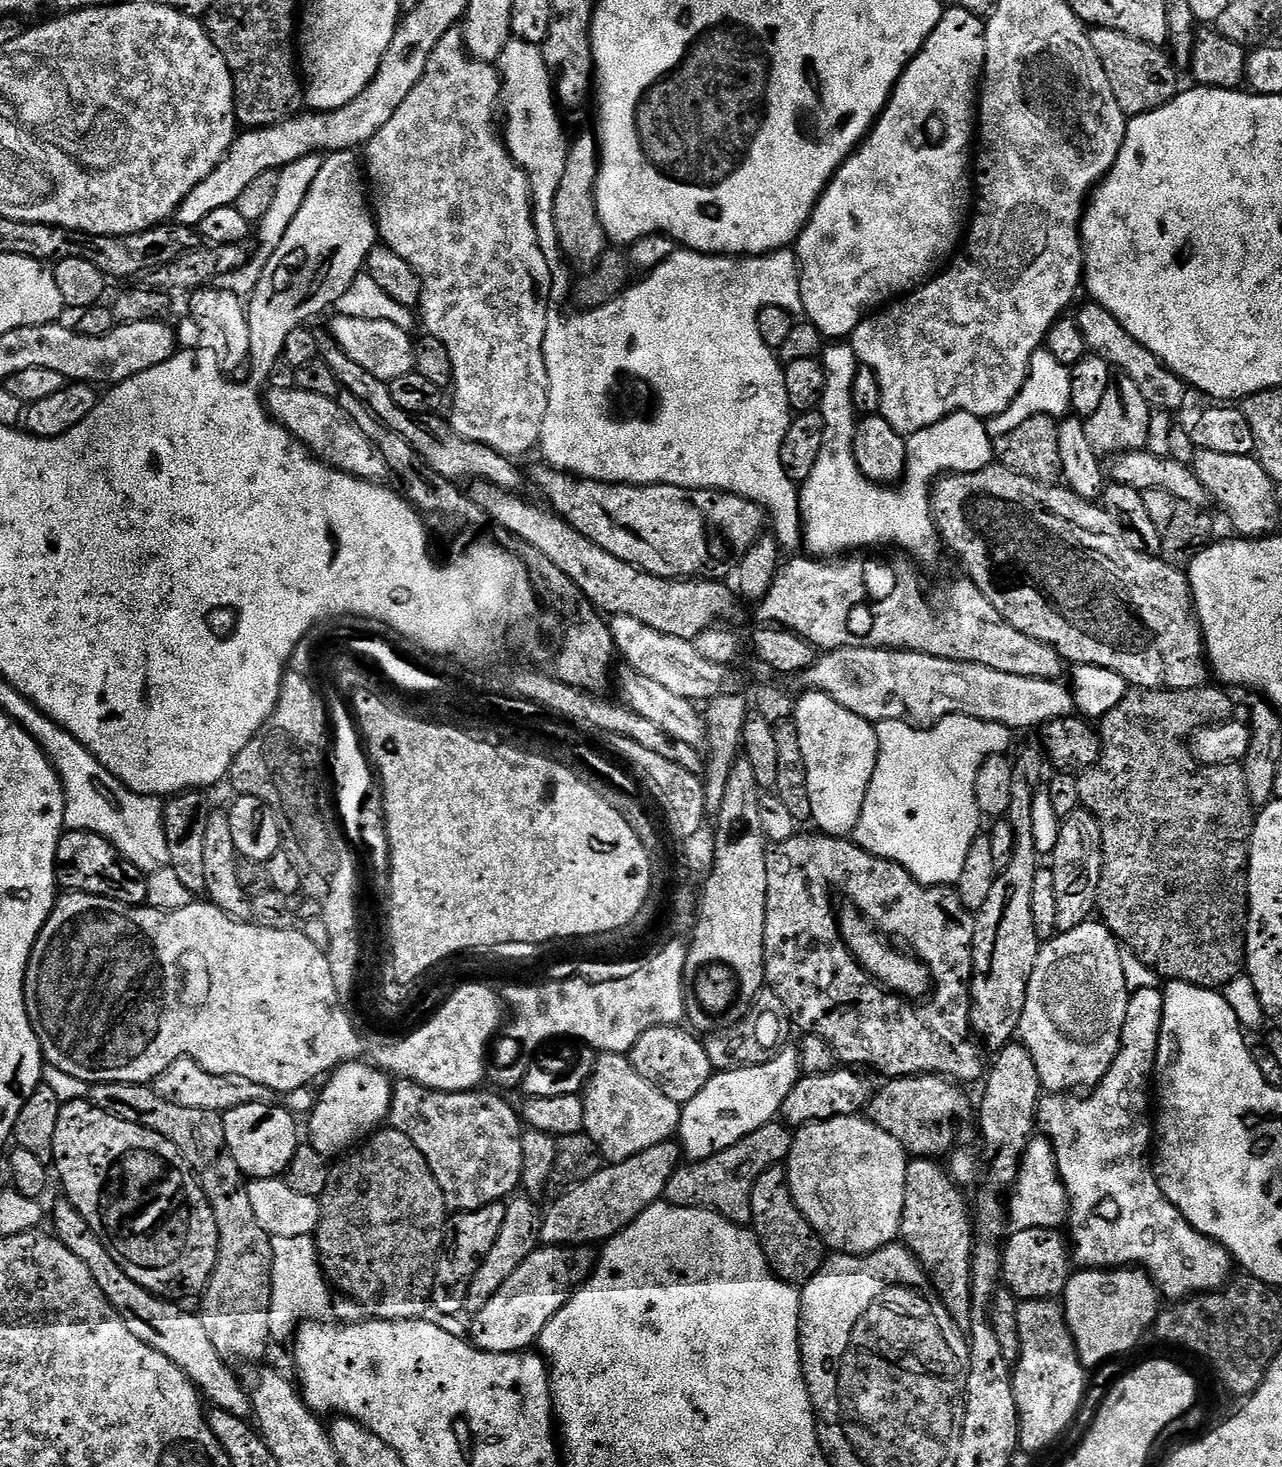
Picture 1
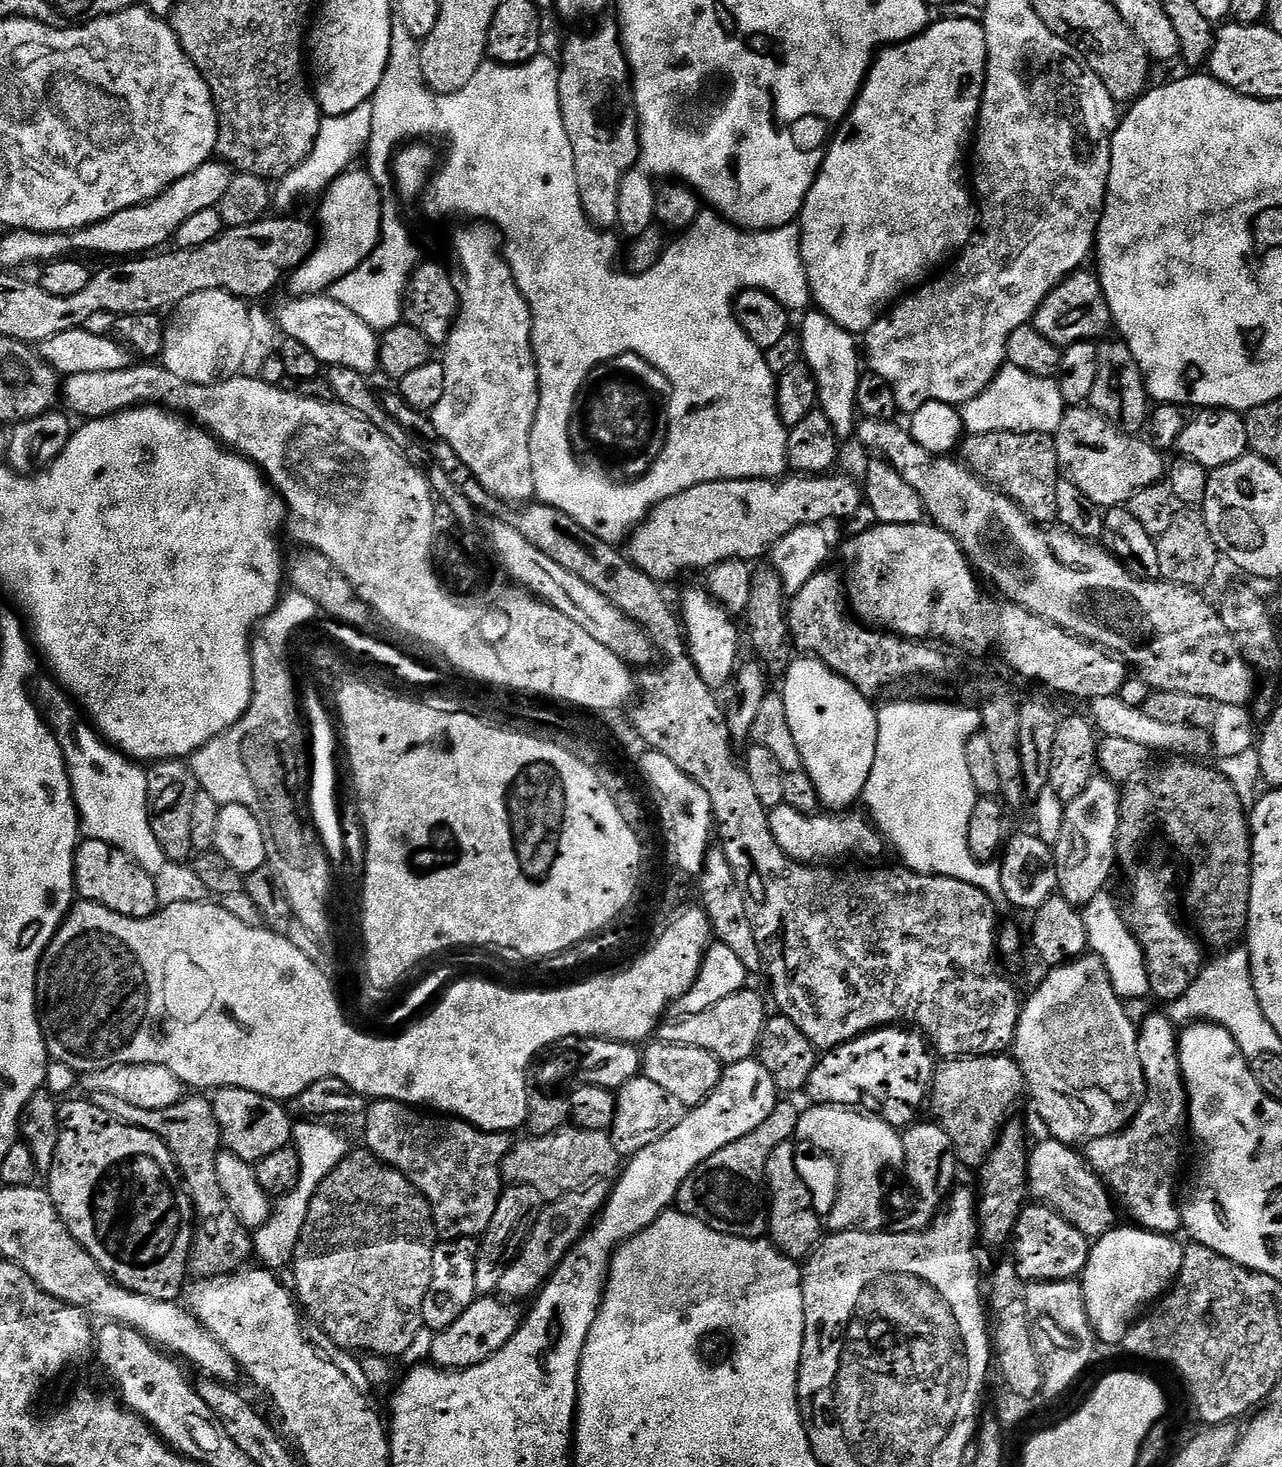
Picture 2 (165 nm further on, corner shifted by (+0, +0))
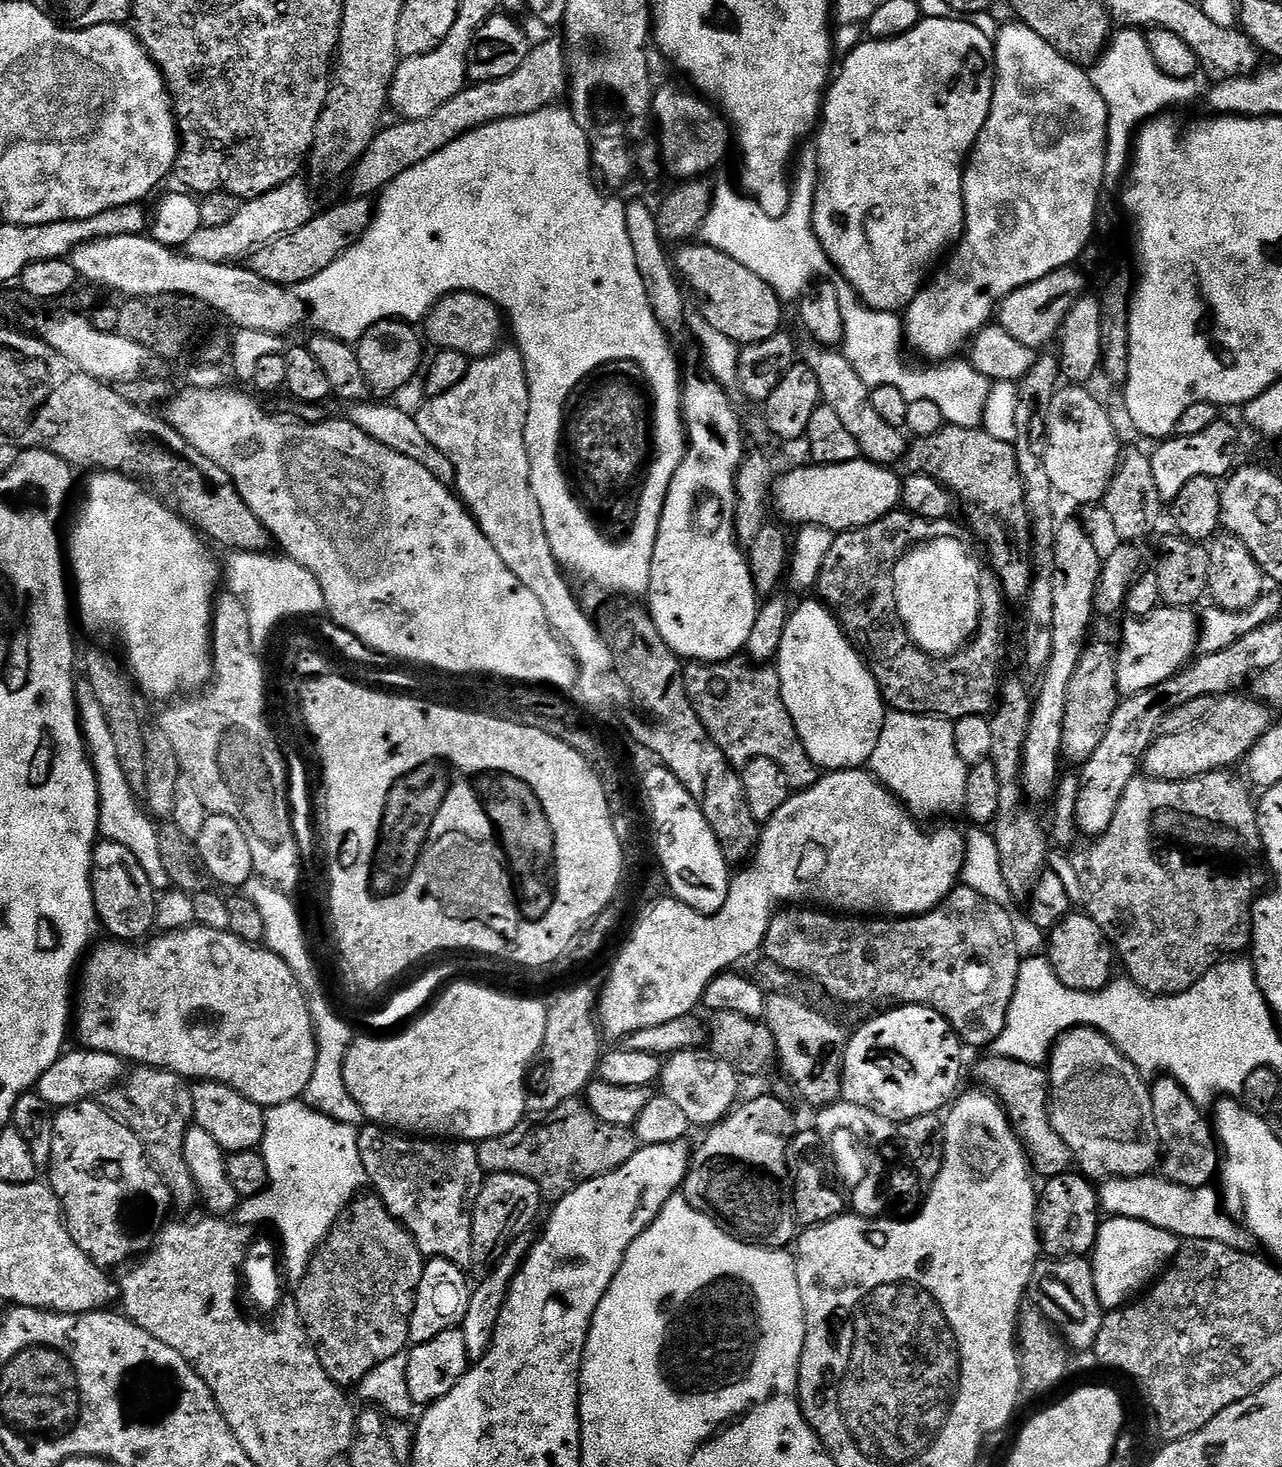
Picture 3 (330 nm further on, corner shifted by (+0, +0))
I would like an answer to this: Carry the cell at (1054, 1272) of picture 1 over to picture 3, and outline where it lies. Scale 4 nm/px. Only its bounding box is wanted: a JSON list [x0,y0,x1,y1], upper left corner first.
[1037,1172,1100,1259]

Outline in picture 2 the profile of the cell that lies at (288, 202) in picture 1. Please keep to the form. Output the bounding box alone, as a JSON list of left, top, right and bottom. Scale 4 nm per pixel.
[276,101,374,204]

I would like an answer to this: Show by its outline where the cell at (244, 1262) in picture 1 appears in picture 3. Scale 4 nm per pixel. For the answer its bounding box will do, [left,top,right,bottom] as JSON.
[98,1065,198,1205]

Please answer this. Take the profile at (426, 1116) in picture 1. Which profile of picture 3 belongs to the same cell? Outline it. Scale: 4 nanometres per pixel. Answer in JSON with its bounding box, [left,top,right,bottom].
[358,1126,486,1270]

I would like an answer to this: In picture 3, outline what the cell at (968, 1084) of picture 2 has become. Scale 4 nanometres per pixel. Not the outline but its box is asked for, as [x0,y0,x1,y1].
[976,1054,1074,1178]

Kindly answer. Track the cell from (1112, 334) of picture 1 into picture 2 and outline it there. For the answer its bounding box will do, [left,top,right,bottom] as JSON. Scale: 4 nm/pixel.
[1034,270,1113,346]

